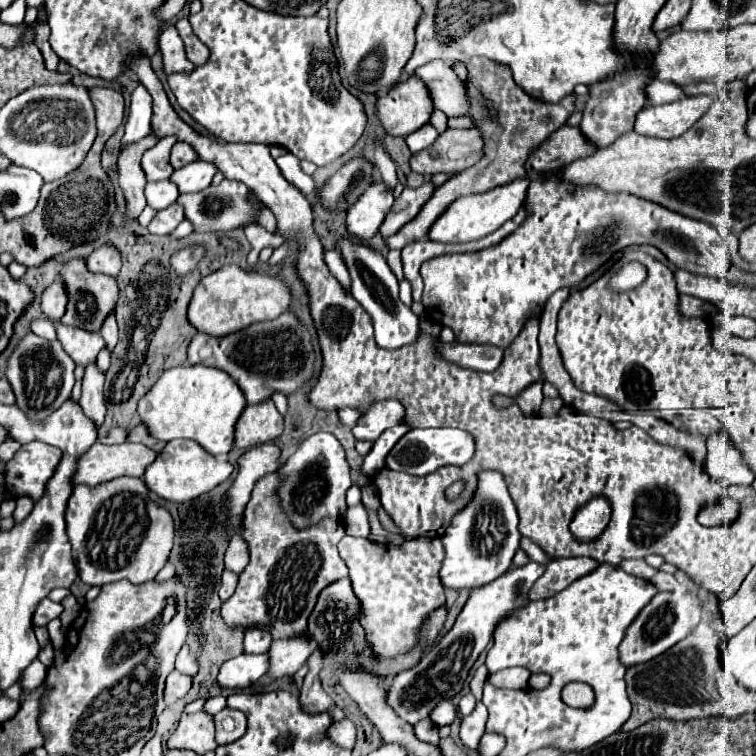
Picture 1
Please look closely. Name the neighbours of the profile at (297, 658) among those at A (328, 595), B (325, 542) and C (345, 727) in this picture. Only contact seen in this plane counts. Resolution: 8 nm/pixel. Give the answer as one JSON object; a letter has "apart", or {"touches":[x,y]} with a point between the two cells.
{"A":{"touches":[311,640]},"B":{"touches":[288,638]},"C":"apart"}

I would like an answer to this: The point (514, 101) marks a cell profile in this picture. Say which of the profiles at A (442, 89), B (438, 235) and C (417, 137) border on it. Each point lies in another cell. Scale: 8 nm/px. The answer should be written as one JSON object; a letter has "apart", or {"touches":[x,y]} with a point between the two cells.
{"A":{"touches":[466,97]},"B":{"touches":[472,193]},"C":"apart"}

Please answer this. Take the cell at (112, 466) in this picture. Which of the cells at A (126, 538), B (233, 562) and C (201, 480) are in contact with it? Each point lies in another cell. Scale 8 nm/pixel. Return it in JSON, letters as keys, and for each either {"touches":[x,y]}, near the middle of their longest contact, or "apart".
{"A":{"touches":[106,481]},"B":"apart","C":{"touches":[148,465]}}

